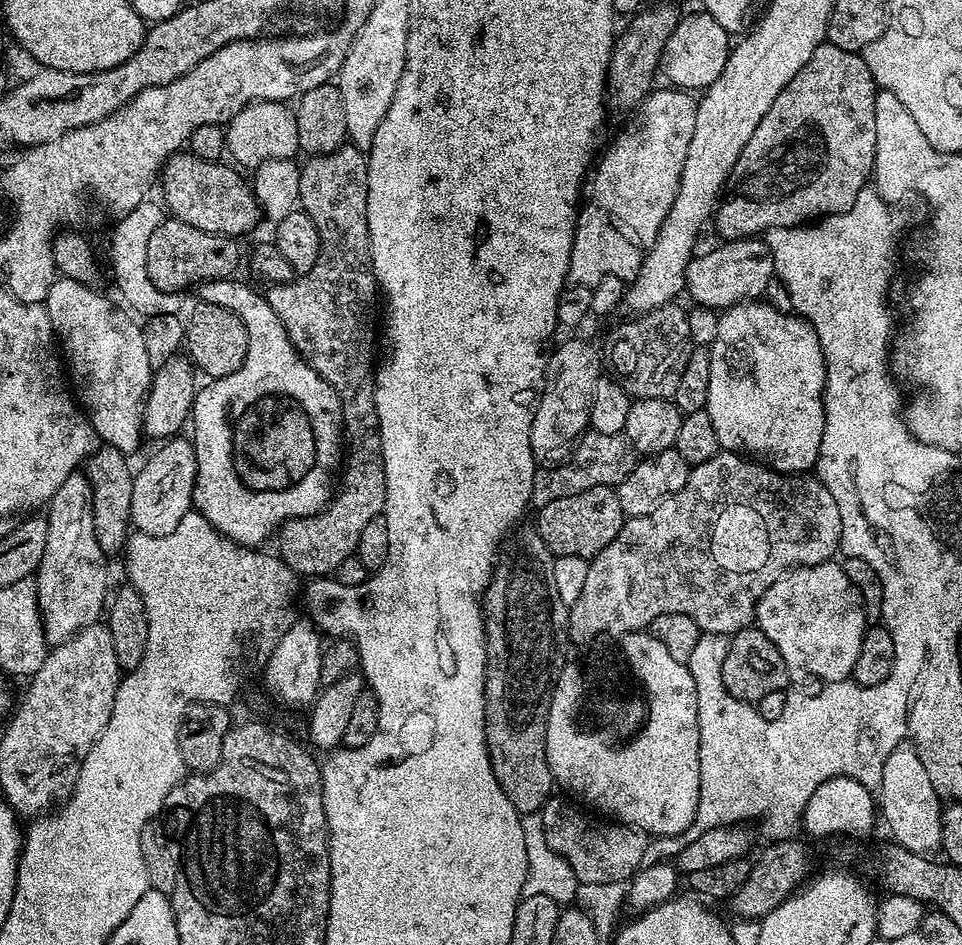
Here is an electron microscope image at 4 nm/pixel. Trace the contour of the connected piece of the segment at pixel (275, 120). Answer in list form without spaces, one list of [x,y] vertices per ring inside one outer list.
[[[253,100],[228,121],[225,142],[227,155],[232,155],[241,169],[255,170],[267,160],[291,160],[300,152],[296,113],[279,100]]]

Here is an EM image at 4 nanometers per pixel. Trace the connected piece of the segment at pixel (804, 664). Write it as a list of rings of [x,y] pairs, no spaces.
[[[836,562],[815,564],[809,568],[794,568],[787,572],[782,579],[774,582],[774,586],[770,586],[756,603],[754,624],[764,631],[766,638],[770,638],[774,646],[778,646],[778,654],[782,654],[782,662],[786,662],[788,679],[793,685],[812,684],[817,680],[817,685],[823,686],[849,679],[854,662],[858,662],[858,650],[862,650],[866,631],[860,592]]]

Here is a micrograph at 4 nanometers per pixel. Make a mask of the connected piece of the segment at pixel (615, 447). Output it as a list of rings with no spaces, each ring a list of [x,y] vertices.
[[[591,430],[585,431],[584,435],[580,437],[571,456],[567,461],[567,464],[569,463],[568,468],[560,468],[564,466],[537,467],[534,474],[534,486],[532,487],[532,504],[537,509],[554,502],[554,498],[570,498],[570,494],[582,494],[582,490],[590,490],[594,486],[611,488],[618,485],[622,482],[622,478],[626,478],[626,474],[630,474],[630,470],[634,470],[638,459],[637,453],[633,452],[632,445],[624,439],[623,435],[611,436],[610,434],[602,434]]]

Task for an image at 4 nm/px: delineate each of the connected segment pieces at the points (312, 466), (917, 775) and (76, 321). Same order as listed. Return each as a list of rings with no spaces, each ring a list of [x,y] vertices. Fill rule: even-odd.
[[[229,278],[227,280],[210,280],[206,284],[199,285],[199,299],[205,304],[217,304],[226,306],[234,314],[242,318],[246,326],[246,334],[250,334],[250,346],[246,350],[246,362],[234,374],[226,374],[222,378],[208,382],[201,387],[196,394],[196,401],[192,404],[192,415],[190,417],[190,439],[196,448],[196,485],[192,491],[192,503],[195,511],[200,512],[223,536],[228,537],[233,543],[239,544],[249,550],[255,549],[263,540],[273,539],[274,533],[281,524],[287,520],[296,520],[300,516],[312,516],[315,512],[321,512],[328,505],[328,501],[334,495],[334,477],[338,472],[338,465],[342,460],[342,437],[344,431],[344,411],[340,408],[340,399],[336,391],[326,383],[318,373],[312,369],[312,365],[301,356],[292,339],[288,337],[286,326],[274,314],[270,307],[261,307],[261,312],[247,312],[244,309],[244,284],[240,278]]]
[[[901,746],[892,751],[890,758],[886,758],[882,766],[882,778],[878,781],[879,788],[878,812],[882,817],[882,824],[884,820],[889,834],[892,835],[889,837],[911,852],[932,854],[932,851],[937,851],[942,842],[942,797],[937,792],[934,782],[930,782],[930,774],[926,774],[926,766],[922,766],[922,758],[916,753],[915,747]]]
[[[60,276],[50,286],[46,307],[52,327],[56,330],[71,383],[75,387],[76,384],[80,387],[78,400],[86,409],[88,421],[92,423],[94,430],[107,447],[132,454],[144,436],[144,404],[148,401],[148,393],[152,391],[154,365],[146,352],[143,327],[119,303],[111,304],[102,293],[95,292],[96,290],[95,287],[83,284],[80,280]]]

